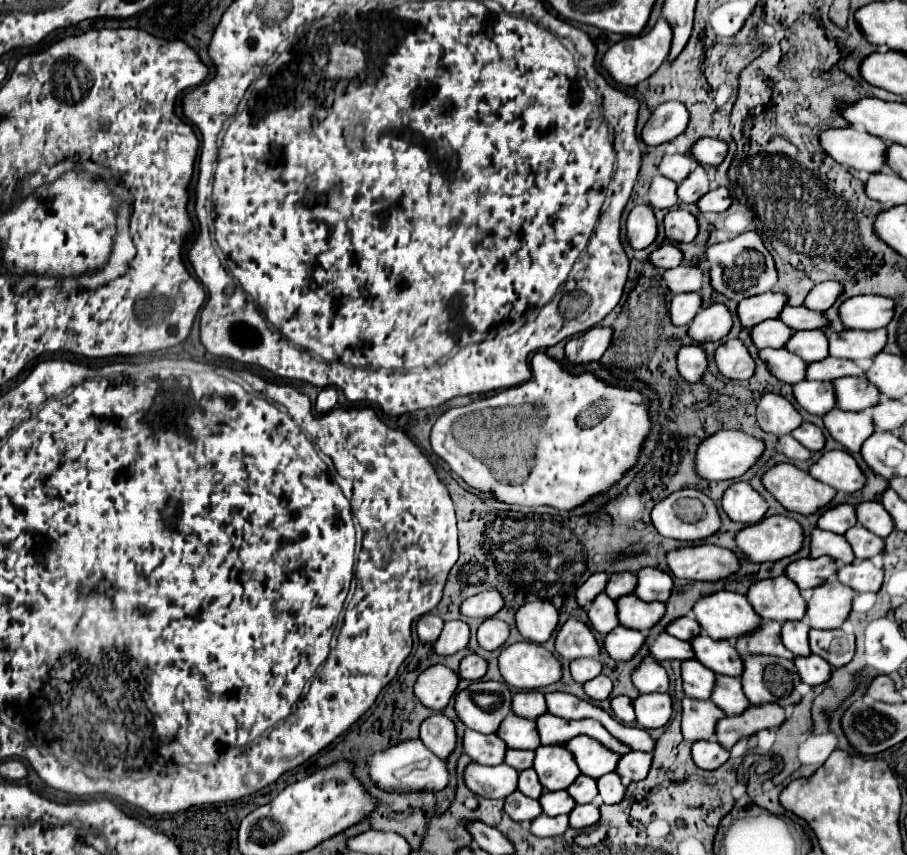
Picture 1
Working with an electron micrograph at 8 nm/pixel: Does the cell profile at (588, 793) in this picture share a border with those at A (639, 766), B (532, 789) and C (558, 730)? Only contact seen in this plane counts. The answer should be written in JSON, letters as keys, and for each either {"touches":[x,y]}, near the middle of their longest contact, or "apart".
{"A":"apart","B":"apart","C":"apart"}

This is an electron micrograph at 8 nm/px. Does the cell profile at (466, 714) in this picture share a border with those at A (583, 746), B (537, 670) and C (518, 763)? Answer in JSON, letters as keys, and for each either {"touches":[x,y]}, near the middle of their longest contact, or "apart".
{"A":"apart","B":{"touches":[508,685]},"C":"apart"}

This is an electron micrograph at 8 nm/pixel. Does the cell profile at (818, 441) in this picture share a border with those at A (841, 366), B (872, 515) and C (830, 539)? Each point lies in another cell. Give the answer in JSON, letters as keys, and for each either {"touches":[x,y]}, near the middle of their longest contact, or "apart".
{"A":"apart","B":"apart","C":"apart"}

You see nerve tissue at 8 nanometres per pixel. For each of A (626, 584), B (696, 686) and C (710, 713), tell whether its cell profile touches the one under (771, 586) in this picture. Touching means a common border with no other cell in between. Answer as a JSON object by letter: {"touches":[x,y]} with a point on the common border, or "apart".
{"A":"apart","B":"apart","C":"apart"}

